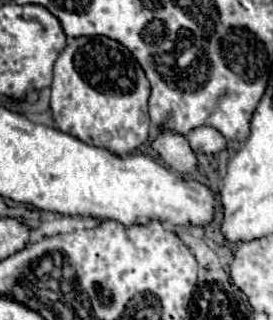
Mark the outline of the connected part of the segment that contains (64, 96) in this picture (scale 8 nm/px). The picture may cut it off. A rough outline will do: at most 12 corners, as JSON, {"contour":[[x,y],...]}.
{"contour":[[108,37],[54,63],[58,131],[124,157],[148,141],[150,81]]}

